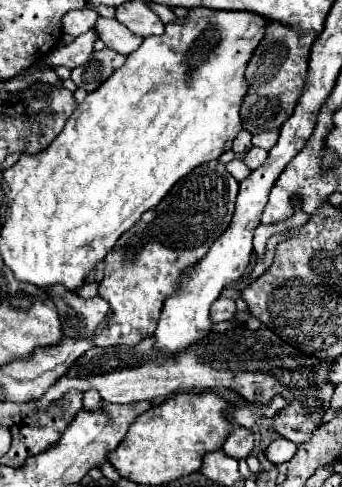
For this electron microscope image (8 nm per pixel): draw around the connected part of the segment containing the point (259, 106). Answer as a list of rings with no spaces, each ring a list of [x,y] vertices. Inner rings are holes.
[[[267,25],[265,39],[257,47],[255,57],[247,67],[249,93],[245,95],[241,105],[241,123],[245,131],[255,135],[269,129],[279,129],[287,121],[287,117],[291,117],[299,101],[299,93],[303,91],[303,85],[307,81],[307,63],[313,39],[313,33],[307,33],[307,37],[299,37],[299,33],[295,33],[295,29],[291,29],[289,25]]]

